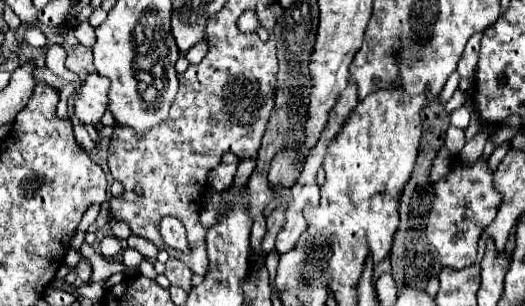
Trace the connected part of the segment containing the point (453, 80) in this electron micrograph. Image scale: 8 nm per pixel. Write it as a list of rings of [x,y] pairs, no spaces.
[[[455,71],[448,78],[448,80],[447,80],[443,90],[442,90],[442,92],[439,95],[439,99],[442,102],[447,102],[452,97],[454,92],[458,89],[459,82],[460,82],[460,76]]]

